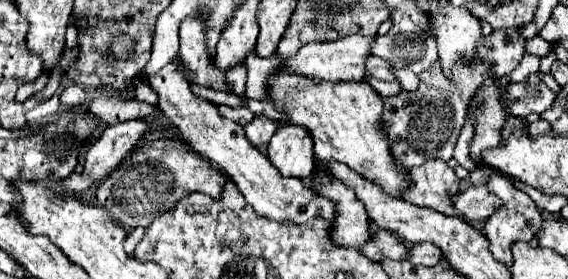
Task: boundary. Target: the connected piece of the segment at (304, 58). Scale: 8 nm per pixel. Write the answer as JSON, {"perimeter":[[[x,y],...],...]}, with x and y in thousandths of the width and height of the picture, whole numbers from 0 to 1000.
{"perimeter":[[[609,129],[588,151],[549,151],[532,165],[532,179],[507,215],[507,251],[518,265],[535,265],[542,280],[567,280],[567,287],[637,287],[644,272],[644,208],[651,194],[651,129]]]}

